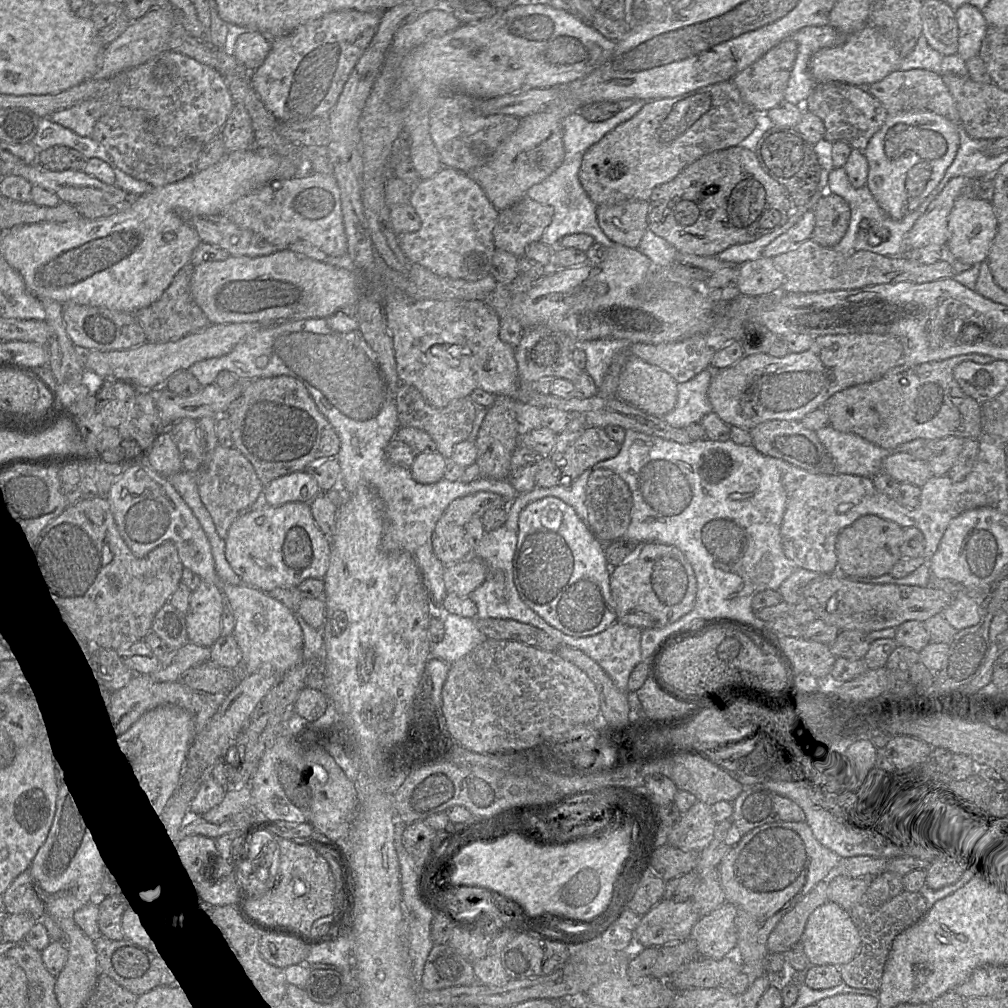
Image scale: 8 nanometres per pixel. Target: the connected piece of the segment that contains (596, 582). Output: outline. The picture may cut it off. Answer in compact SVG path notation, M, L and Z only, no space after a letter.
M556 497L528 504L518 519L517 546L513 556L513 581L524 604L546 623L573 637L596 635L617 621L610 591L610 568L599 541L575 510Z

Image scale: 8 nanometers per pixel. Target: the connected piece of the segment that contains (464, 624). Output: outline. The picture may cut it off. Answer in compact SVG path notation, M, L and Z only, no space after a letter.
M448 614L444 619L444 637L432 648L434 658L448 664L469 654L488 638L477 626L478 618Z

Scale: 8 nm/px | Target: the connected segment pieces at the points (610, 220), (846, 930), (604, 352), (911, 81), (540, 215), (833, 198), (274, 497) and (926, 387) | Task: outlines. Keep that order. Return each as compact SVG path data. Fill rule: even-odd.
M628 200L596 208L597 223L614 243L637 248L647 230L649 203L646 200Z
M827 901L809 916L801 942L810 965L840 966L850 962L857 955L861 939L849 911L835 902Z
M598 339L577 345L577 348L586 354L584 371L593 379L597 388L601 386L614 357L622 350L628 349L629 345L628 341L622 339Z
M924 69L894 70L885 78L869 85L868 92L885 108L887 114L910 110L928 110L941 115L957 126L960 125L959 113L942 76Z
M526 197L502 210L493 228L495 248L521 257L529 244L538 242L552 220L553 210Z
M825 193L813 208L815 226L810 239L834 247L845 235L851 217L848 203L839 195Z
M304 471L281 476L264 486L267 505L275 507L289 502L310 503L320 493L316 480Z
M966 354L913 366L898 364L877 380L835 393L821 408L828 414L829 426L832 428L841 432L854 433L885 449L892 449L915 439L937 441L948 436L955 436L978 440L983 434L981 404L961 390L953 377L953 371L965 361L990 364L994 360L987 355Z

